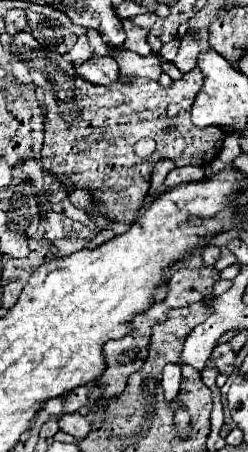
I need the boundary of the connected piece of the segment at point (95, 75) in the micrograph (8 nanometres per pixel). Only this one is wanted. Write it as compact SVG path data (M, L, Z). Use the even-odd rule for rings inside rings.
M94 56L88 61L76 65L76 72L92 84L108 86L120 80L120 68L110 56Z

